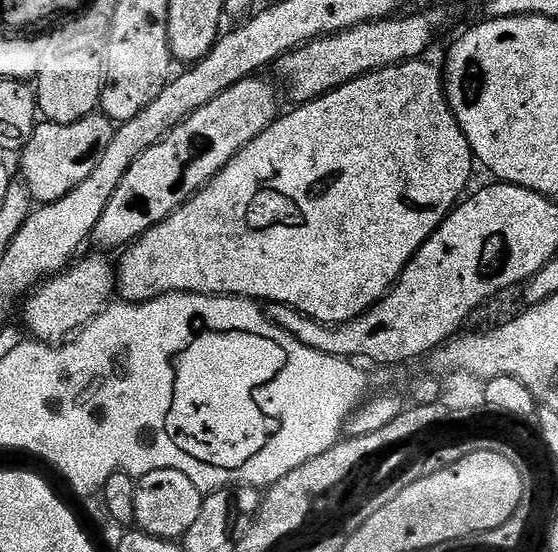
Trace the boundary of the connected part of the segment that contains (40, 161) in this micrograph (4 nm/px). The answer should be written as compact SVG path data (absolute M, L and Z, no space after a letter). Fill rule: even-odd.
M101 114L71 124L39 122L28 146L24 146L20 153L20 178L28 186L31 201L39 205L51 204L76 190L76 186L96 170L100 158L104 158L104 150L108 150L115 131L112 121Z

